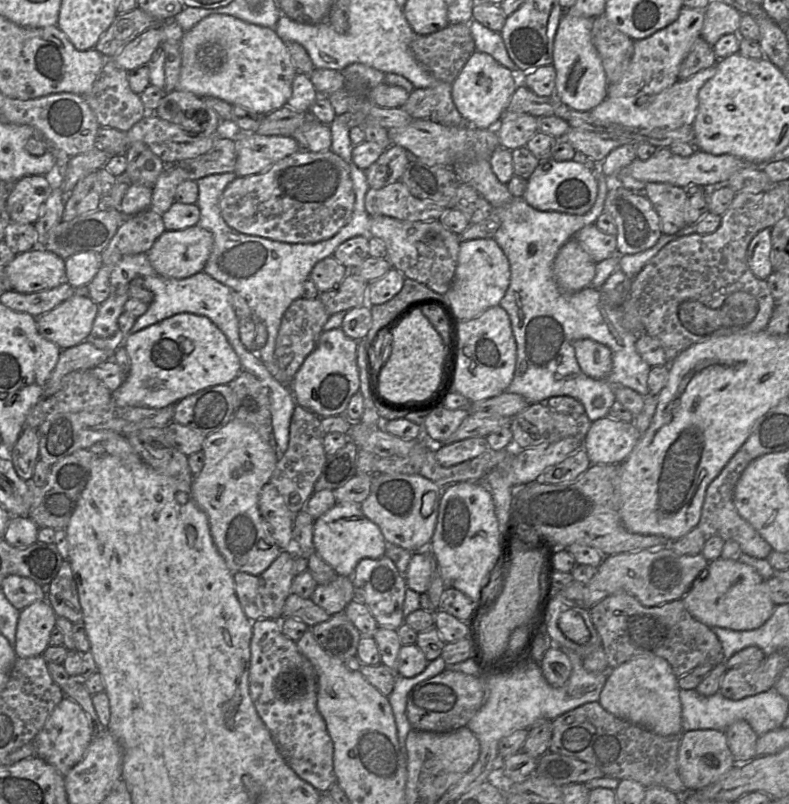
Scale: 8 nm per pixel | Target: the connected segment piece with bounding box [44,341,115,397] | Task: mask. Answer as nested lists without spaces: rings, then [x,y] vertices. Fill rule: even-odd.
[[[88,341],[61,349],[57,363],[44,386],[44,397],[49,397],[63,387],[63,379],[68,374],[93,369],[114,358],[115,352],[101,350]]]

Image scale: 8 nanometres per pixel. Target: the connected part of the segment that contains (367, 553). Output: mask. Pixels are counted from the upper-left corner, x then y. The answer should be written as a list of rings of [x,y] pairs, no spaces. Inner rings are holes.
[[[336,503],[314,521],[313,544],[316,553],[338,575],[351,577],[360,560],[379,559],[386,554],[386,540],[380,528],[363,513],[360,504]]]

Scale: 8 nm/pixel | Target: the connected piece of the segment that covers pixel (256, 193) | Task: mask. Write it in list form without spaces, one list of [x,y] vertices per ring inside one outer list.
[[[300,149],[260,174],[232,181],[222,194],[220,211],[227,225],[240,233],[288,244],[311,244],[336,235],[350,221],[354,204],[349,165],[331,150],[310,152]]]

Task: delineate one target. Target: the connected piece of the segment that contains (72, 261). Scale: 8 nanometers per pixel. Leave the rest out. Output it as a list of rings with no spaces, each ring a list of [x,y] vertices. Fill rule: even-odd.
[[[86,251],[65,259],[67,283],[75,288],[87,286],[98,273],[102,264],[100,253]]]

